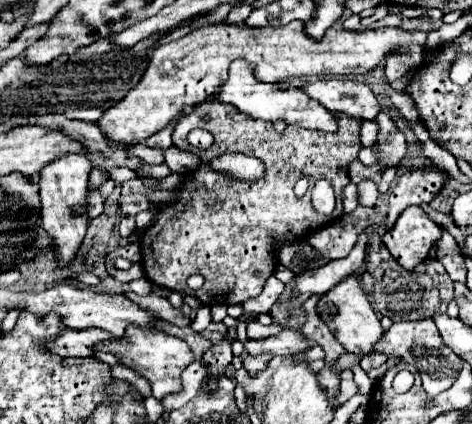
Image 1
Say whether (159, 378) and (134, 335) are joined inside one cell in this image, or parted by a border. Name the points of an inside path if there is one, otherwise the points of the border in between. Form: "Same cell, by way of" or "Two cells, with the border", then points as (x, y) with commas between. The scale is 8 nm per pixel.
Same cell, by way of (157, 361)

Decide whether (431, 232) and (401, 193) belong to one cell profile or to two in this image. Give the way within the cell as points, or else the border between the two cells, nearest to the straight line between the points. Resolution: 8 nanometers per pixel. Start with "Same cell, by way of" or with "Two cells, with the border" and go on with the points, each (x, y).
Two cells, with the border (383, 232), (390, 232), (393, 225), (397, 222), (399, 215), (407, 207), (419, 206)

